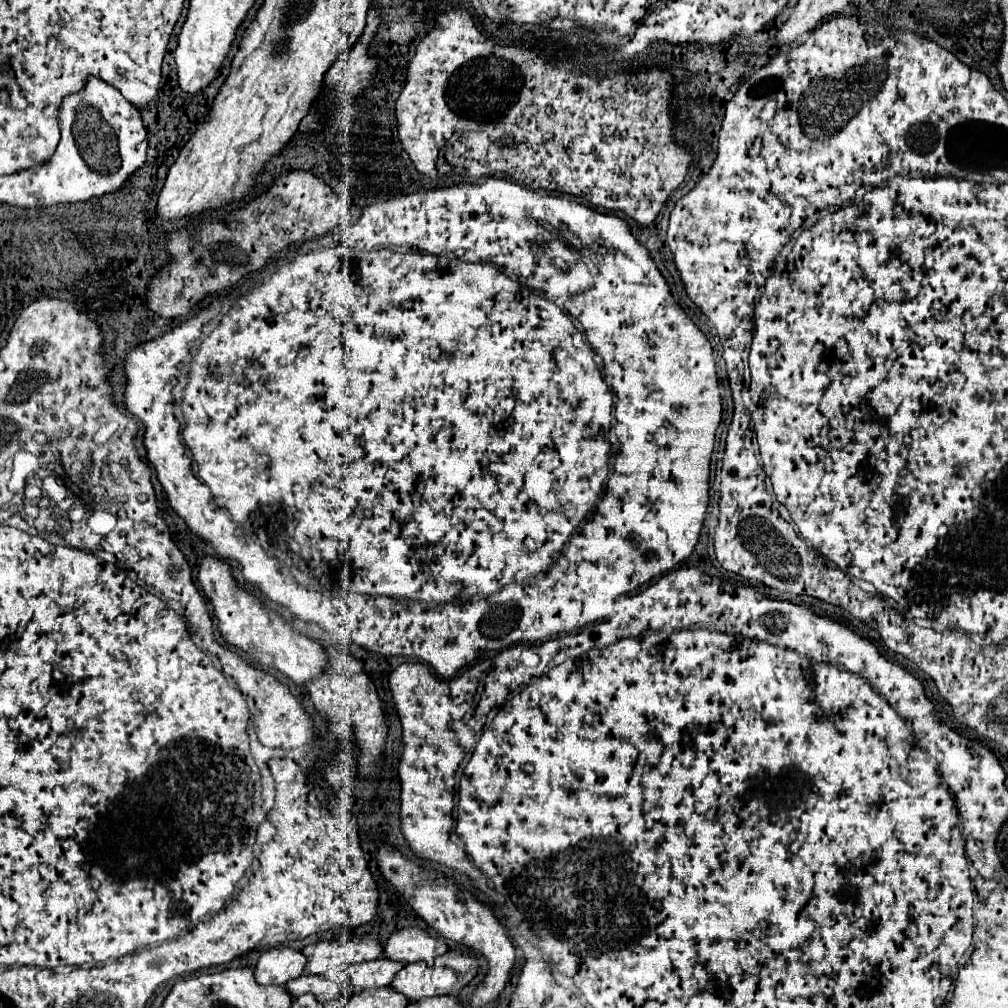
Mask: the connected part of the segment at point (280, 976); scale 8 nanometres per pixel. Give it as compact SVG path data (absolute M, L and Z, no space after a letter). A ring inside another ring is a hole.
M272 947L260 955L254 967L254 977L260 985L286 985L290 979L296 979L302 975L304 965L306 965L306 957L300 951L292 947Z

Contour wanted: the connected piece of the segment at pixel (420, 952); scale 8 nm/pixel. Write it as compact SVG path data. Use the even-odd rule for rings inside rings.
M404 927L392 933L384 945L384 957L404 965L416 961L426 961L432 965L434 959L446 951L448 947L444 939L434 939L418 927Z

